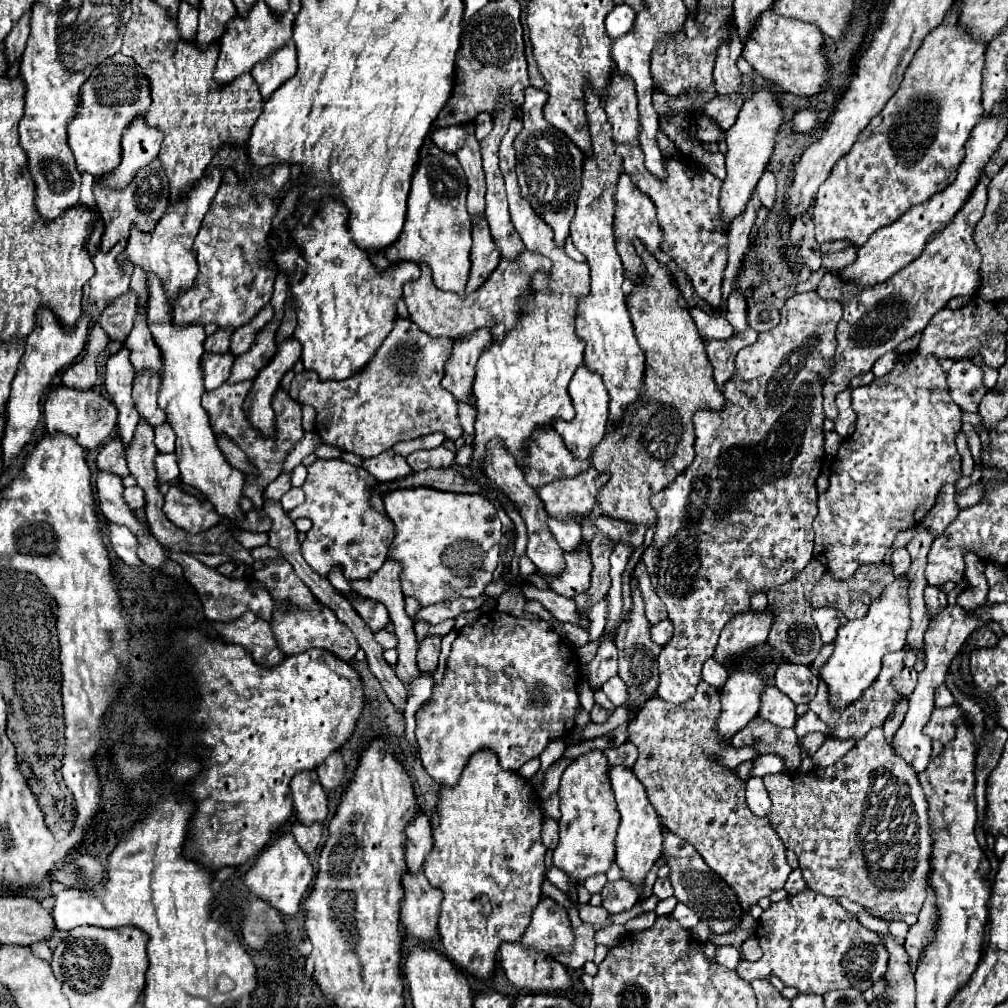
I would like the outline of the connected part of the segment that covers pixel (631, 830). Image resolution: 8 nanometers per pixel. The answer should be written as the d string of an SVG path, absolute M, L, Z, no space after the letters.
M610 768L610 780L618 802L618 812L622 816L618 826L618 836L616 836L616 864L622 870L622 880L630 882L642 898L644 878L648 876L656 860L662 856L662 842L664 842L662 824L644 792L642 782L634 776L630 768Z

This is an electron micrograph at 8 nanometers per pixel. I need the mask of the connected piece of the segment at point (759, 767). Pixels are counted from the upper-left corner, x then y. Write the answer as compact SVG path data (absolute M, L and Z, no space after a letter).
M764 754L754 760L752 776L766 776L772 772L784 772L784 760L774 754Z

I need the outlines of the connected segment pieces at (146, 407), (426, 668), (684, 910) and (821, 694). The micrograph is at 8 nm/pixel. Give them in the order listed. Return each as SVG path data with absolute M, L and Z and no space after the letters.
M144 372L138 374L134 378L134 402L136 402L136 410L140 414L142 420L146 420L152 428L162 426L166 422L164 412L158 406L158 388L160 388L160 378L158 374L152 372Z
M432 636L428 640L424 640L424 644L418 646L418 654L416 654L416 662L420 672L424 674L432 674L438 666L438 654L440 654L440 640L438 636Z
M681 902L676 905L671 916L685 929L692 929L700 921L698 915L691 908L688 908L688 906Z
M904 650L884 656L884 660L882 660L882 670L880 670L878 678L872 682L872 686L866 688L864 694L862 694L856 702L852 702L852 704L848 704L846 708L840 708L840 710L834 710L834 708L832 708L830 698L828 698L826 682L820 678L818 694L816 694L816 698L808 704L810 710L816 712L816 714L820 716L820 720L830 728L830 736L840 738L840 740L848 740L848 738L852 738L852 740L862 740L862 738L868 734L868 730L872 730L872 728L884 724L884 720L894 712L894 704L902 698L902 694L896 692L896 688L892 688L892 678L898 676L900 670L904 668L902 660L904 660Z

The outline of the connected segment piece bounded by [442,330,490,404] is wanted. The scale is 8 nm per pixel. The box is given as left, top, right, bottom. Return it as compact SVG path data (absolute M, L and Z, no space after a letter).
M480 330L476 336L466 336L454 342L454 352L446 364L442 388L448 390L458 402L468 404L472 396L472 382L476 376L476 362L488 348L490 336Z

